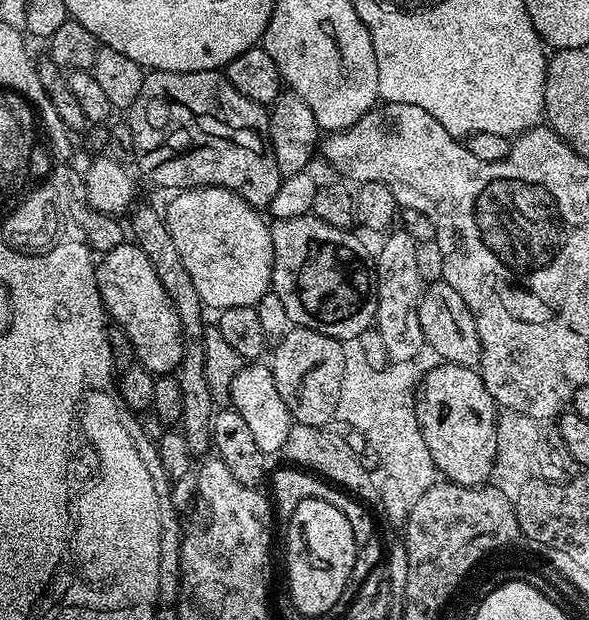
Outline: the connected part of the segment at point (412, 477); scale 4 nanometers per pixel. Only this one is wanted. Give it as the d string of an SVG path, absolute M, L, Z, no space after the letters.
M359 339L343 341L342 346L340 416L344 420L356 424L358 428L366 430L368 436L380 444L380 446L370 447L371 453L375 457L384 454L384 456L396 458L396 462L404 470L394 470L394 474L398 474L398 478L400 478L395 489L401 492L410 492L410 495L416 499L432 488L438 478L416 416L416 393L418 383L422 378L422 368L419 368L419 363L415 361L400 362L389 365L387 368L372 367L367 365Z

